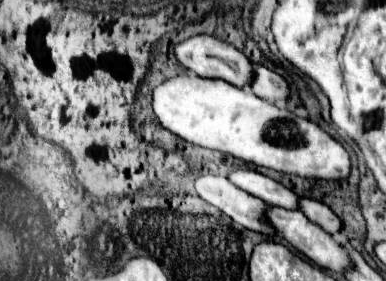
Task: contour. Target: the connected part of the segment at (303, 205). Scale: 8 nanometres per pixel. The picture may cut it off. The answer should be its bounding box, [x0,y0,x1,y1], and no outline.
[298,198,342,234]

